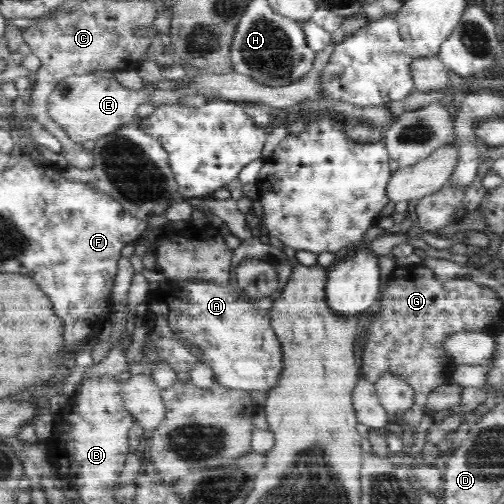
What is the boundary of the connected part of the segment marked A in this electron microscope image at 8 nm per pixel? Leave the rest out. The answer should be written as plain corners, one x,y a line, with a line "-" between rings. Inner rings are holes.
188,280
182,284
182,286
172,286
169,288
166,285
161,285
157,291
157,294
152,294
146,301
148,308
144,312
144,322
148,328
148,334
146,334
146,340
144,341
144,352
143,359
146,361
148,366
154,368
158,363
164,363
170,365
172,369
178,372
189,372
192,370
196,362
203,362
214,372
214,380
218,381
222,387
228,389
240,389
240,390
260,390
269,391
274,388
278,377
283,370
283,350
281,347
281,342
275,335
274,329
271,327
271,318
268,309
258,308
254,303
247,302
245,305
241,304
240,296
229,284
228,285
217,285
211,282
206,282
205,280

